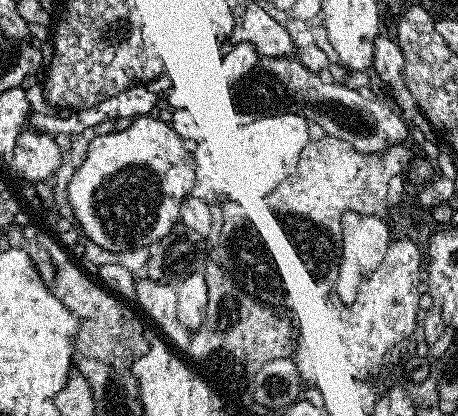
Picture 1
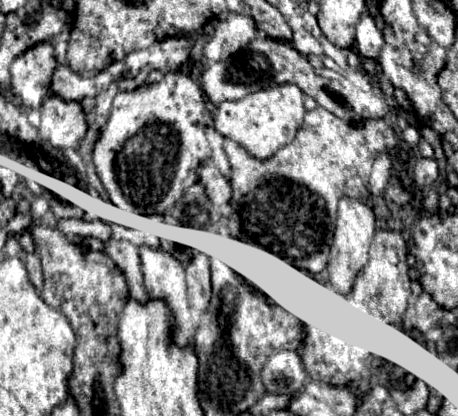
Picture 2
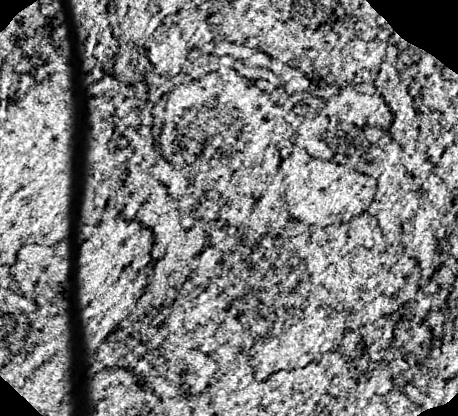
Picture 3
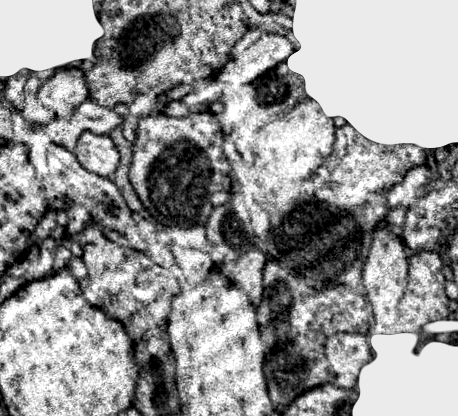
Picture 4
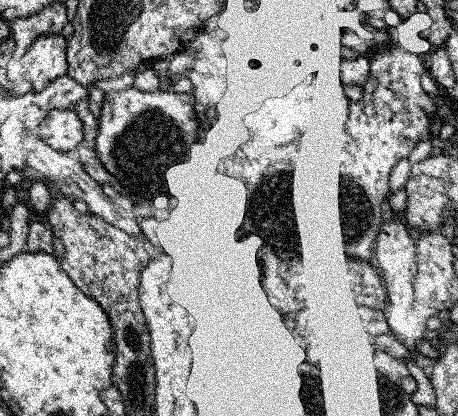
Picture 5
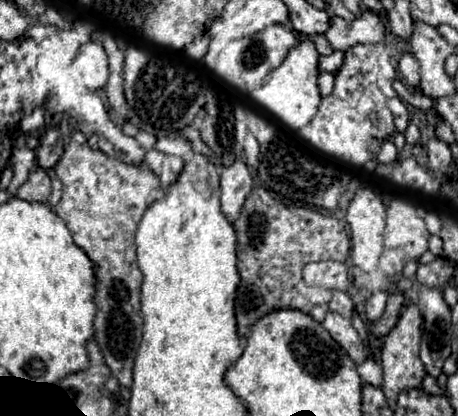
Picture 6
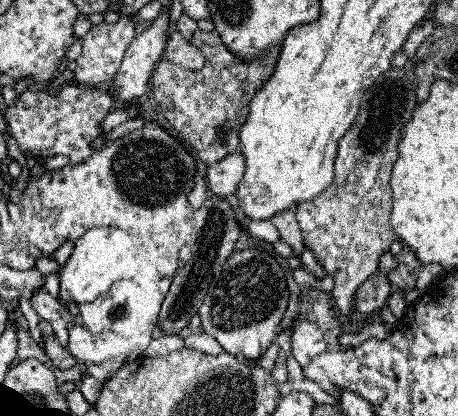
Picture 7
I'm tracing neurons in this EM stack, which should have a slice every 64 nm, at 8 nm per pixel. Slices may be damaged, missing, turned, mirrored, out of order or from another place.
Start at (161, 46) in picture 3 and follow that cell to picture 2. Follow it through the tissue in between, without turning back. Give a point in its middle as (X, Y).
(64, 125)

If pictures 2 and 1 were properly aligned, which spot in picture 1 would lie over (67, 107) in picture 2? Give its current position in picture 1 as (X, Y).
(41, 144)

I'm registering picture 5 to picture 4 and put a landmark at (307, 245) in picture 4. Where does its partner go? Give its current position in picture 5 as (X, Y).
(280, 221)

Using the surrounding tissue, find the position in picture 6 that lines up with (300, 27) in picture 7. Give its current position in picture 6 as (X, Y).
(231, 358)

